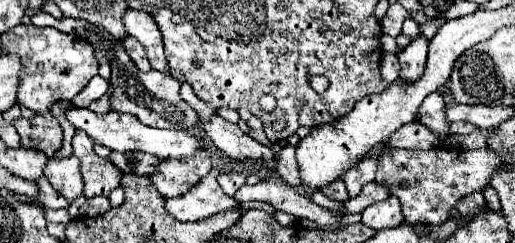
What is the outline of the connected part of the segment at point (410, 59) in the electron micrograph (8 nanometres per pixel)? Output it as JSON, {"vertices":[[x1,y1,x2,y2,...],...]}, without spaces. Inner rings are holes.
{"vertices":[[415,38,407,48,403,48,399,52,399,64,401,64,401,72,399,72,399,80,405,84,411,84,415,80,421,78,421,74,425,72,425,62,427,62,427,40,425,38]]}

